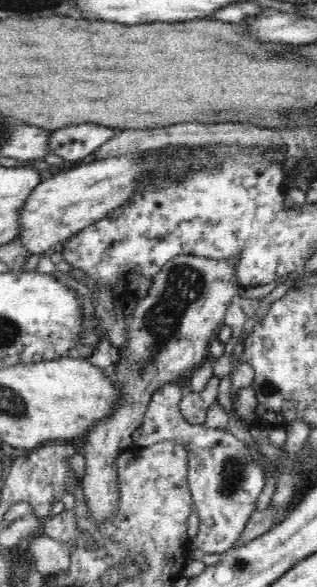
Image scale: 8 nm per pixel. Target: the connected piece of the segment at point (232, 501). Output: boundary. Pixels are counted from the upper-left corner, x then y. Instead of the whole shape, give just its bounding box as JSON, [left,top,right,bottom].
[134,381,265,554]

